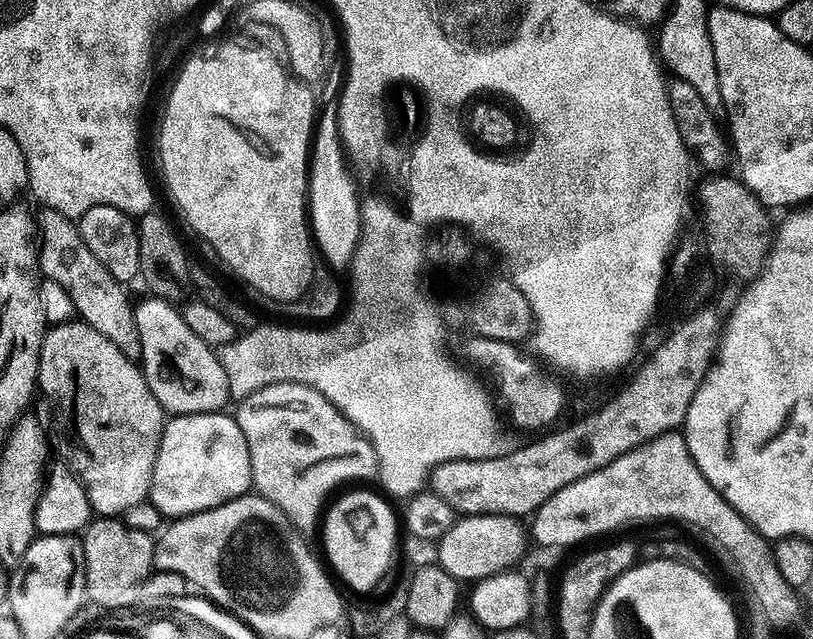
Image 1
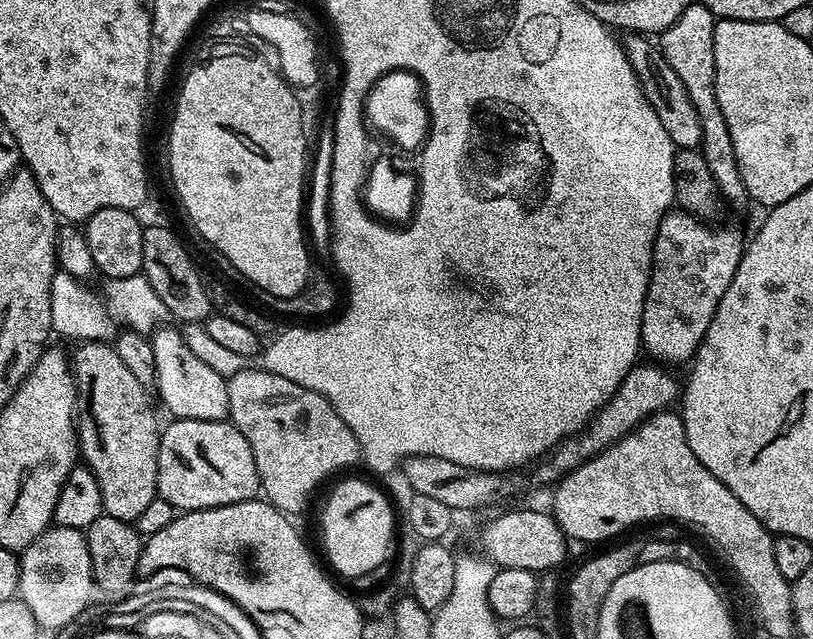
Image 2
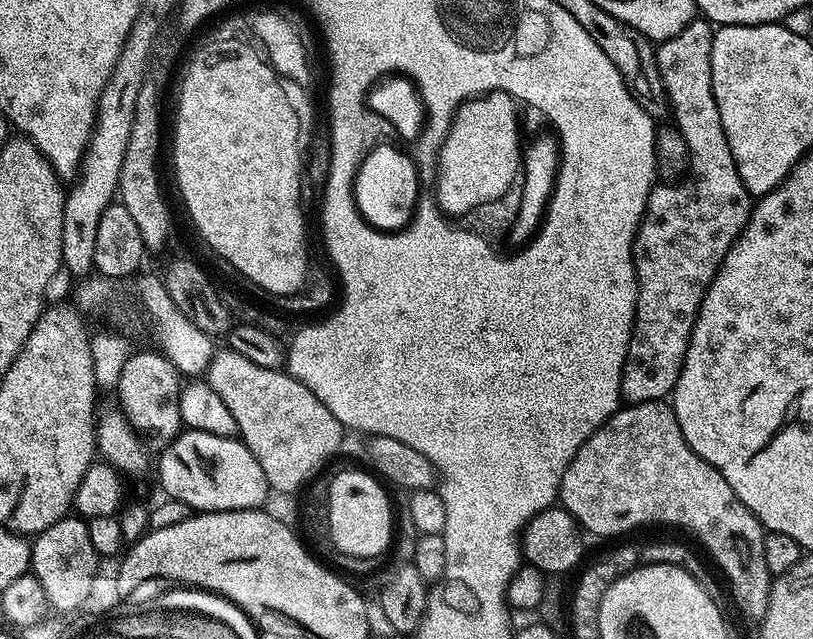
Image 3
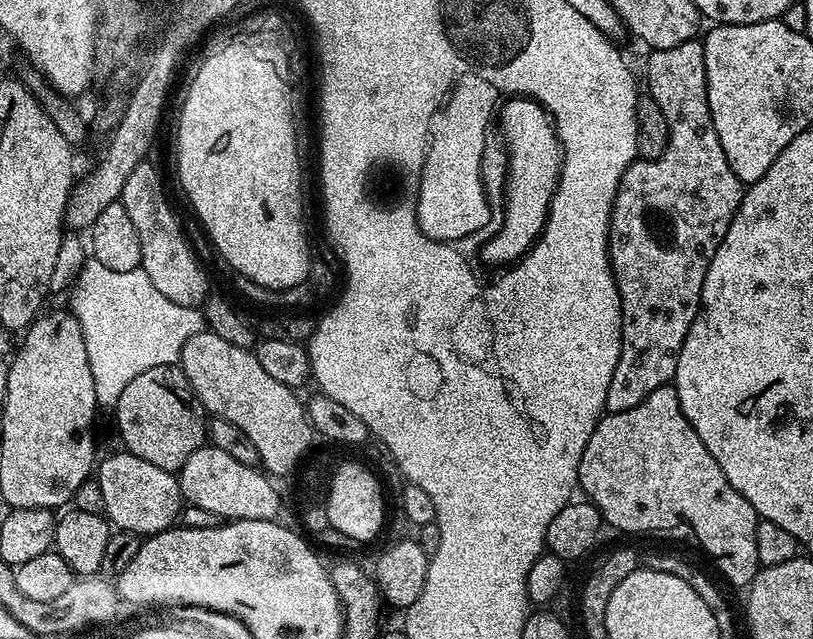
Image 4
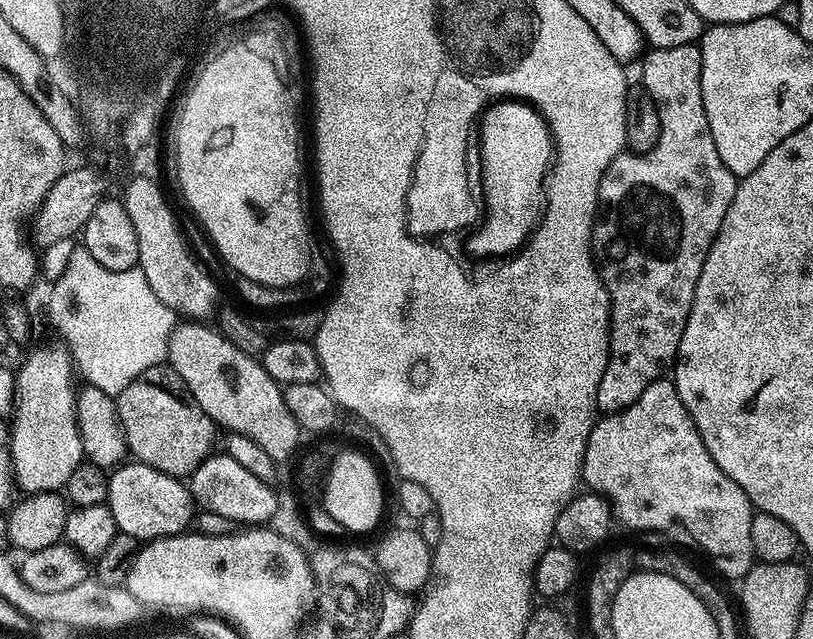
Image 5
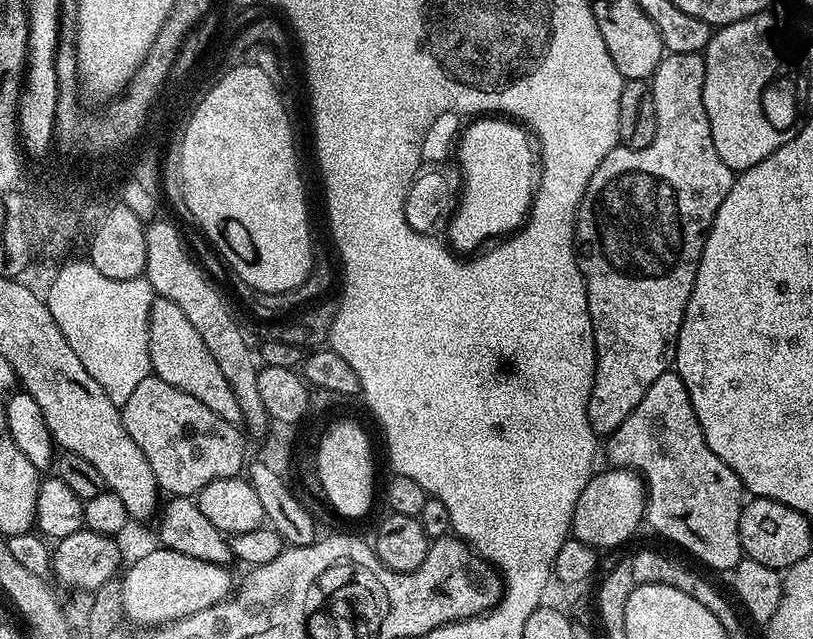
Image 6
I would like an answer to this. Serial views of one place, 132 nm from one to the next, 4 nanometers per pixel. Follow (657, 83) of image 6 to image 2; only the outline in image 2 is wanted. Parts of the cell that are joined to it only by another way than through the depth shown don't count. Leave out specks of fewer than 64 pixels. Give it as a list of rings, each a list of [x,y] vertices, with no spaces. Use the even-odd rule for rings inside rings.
[[[689,2],[686,10],[664,32],[659,33],[658,47],[660,53],[670,62],[670,67],[678,78],[682,78],[682,86],[686,86],[686,94],[700,115],[704,127],[702,151],[706,162],[712,167],[714,182],[720,187],[720,195],[734,207],[740,208],[749,203],[750,197],[742,182],[742,174],[738,170],[738,162],[734,158],[734,142],[730,142],[730,129],[726,127],[726,118],[722,118],[722,106],[718,106],[718,98],[714,90],[714,30],[718,17],[698,2]],[[670,210],[656,231],[652,247],[652,273],[648,279],[648,293],[640,319],[640,342],[643,351],[649,352],[652,355],[649,357],[661,365],[687,365],[695,357],[714,318],[714,310],[718,310],[718,302],[722,302],[722,294],[726,294],[726,286],[730,286],[734,270],[738,270],[738,262],[742,262],[746,236],[736,228],[712,228],[716,227],[689,212]]]

